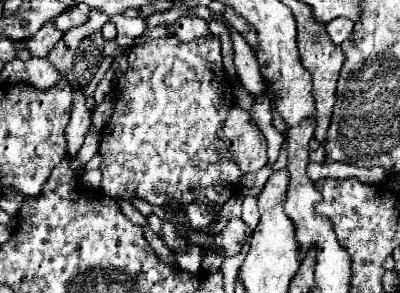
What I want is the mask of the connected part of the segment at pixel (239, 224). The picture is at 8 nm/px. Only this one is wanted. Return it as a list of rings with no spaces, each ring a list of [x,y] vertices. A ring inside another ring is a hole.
[[[231,218],[229,224],[223,228],[223,232],[215,234],[213,248],[223,248],[225,256],[233,256],[233,254],[237,254],[241,250],[243,238],[245,238],[243,220],[241,218]]]

